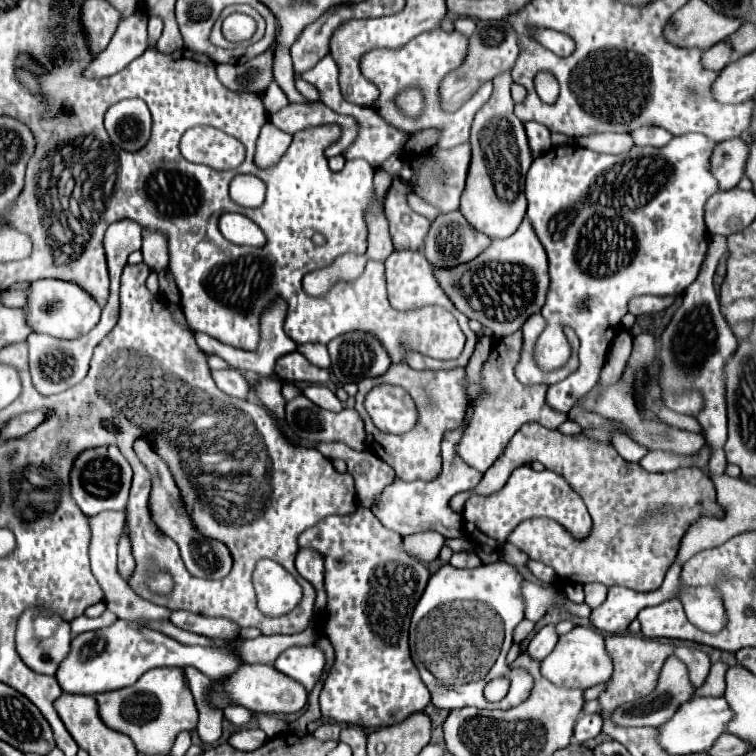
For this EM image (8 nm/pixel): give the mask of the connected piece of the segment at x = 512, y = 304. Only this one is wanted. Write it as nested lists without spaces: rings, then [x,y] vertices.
[[[528,219],[522,221],[514,235],[494,239],[474,261],[456,265],[454,269],[434,269],[434,277],[438,277],[454,307],[468,319],[476,319],[488,327],[496,339],[518,331],[530,315],[540,313],[550,283],[546,251]]]

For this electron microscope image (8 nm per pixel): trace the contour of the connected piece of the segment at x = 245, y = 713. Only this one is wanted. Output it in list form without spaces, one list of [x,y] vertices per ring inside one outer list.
[[[230,705],[230,707],[224,711],[224,717],[226,717],[228,721],[232,721],[234,725],[244,727],[244,725],[250,721],[250,711],[244,709],[242,705]]]

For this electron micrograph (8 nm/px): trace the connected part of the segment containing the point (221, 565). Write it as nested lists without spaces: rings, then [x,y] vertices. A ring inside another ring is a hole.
[[[137,439],[135,441],[134,453],[138,455],[140,461],[146,465],[146,469],[152,475],[152,491],[150,491],[150,513],[152,513],[152,519],[154,519],[154,523],[158,525],[158,529],[162,533],[166,533],[168,537],[172,537],[178,543],[178,547],[182,551],[182,559],[186,563],[186,569],[192,575],[196,575],[196,577],[224,579],[230,573],[230,569],[232,569],[232,557],[230,557],[230,551],[226,549],[226,545],[222,545],[220,541],[202,537],[200,533],[194,531],[194,527],[190,523],[190,517],[188,517],[188,513],[186,513],[186,509],[182,505],[180,489],[176,487],[170,469],[156,455],[156,452],[145,439]]]

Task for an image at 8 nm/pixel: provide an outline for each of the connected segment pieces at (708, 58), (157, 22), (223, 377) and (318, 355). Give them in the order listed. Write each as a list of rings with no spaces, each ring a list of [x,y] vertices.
[[[716,43],[714,47],[710,47],[702,53],[702,67],[710,69],[710,71],[722,71],[732,61],[732,57],[734,57],[734,53],[726,43]]]
[[[150,15],[150,21],[148,21],[148,33],[150,33],[150,47],[156,45],[160,33],[162,33],[162,19],[160,17],[154,17]]]
[[[218,369],[218,371],[212,371],[212,377],[224,393],[246,399],[246,395],[250,391],[250,385],[246,383],[246,379],[242,377],[240,371],[236,371],[236,369]]]
[[[310,343],[310,345],[298,345],[296,351],[302,353],[310,363],[314,363],[314,365],[318,365],[322,369],[330,367],[330,355],[328,355],[326,345],[314,345],[314,343]]]

